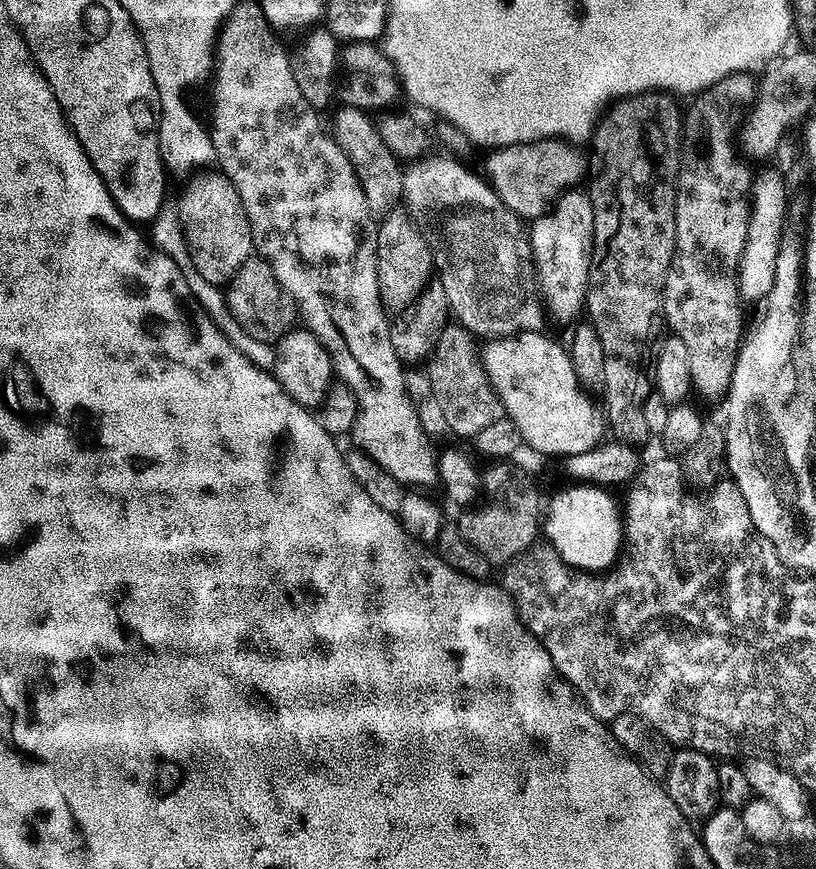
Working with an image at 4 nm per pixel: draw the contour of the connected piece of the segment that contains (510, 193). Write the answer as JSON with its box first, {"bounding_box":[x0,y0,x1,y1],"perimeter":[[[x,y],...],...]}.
{"bounding_box":[494,138,588,218],"perimeter":[[[553,138],[495,149],[494,187],[500,195],[500,201],[521,218],[544,215],[565,192],[575,189],[579,185],[576,183],[588,172],[588,160],[582,153],[576,152],[576,148],[575,143],[563,138]]]}

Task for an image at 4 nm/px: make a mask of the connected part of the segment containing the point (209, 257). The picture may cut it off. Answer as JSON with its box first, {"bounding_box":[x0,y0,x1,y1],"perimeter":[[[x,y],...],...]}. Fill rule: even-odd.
{"bounding_box":[179,170,253,286],"perimeter":[[[212,170],[193,175],[184,193],[179,193],[181,224],[195,269],[207,281],[224,286],[239,270],[242,262],[253,255],[252,231],[246,210],[238,198],[238,190],[230,178],[226,178],[219,170],[208,171]]]}

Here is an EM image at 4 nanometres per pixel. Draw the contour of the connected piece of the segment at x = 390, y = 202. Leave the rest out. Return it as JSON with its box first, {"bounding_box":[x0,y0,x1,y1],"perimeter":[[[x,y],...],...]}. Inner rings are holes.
{"bounding_box":[330,107,404,214],"perimeter":[[[337,107],[336,117],[330,120],[330,132],[340,147],[348,155],[354,174],[362,186],[362,194],[366,194],[366,202],[373,214],[388,214],[401,203],[404,194],[404,173],[401,161],[382,142],[382,134],[378,134],[376,120],[363,108]]]}

